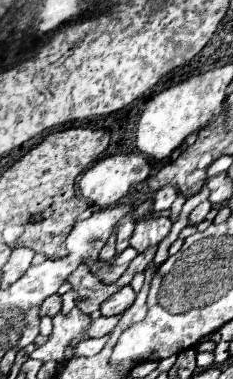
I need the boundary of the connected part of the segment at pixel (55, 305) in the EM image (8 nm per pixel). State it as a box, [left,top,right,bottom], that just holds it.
[40,294,62,318]

